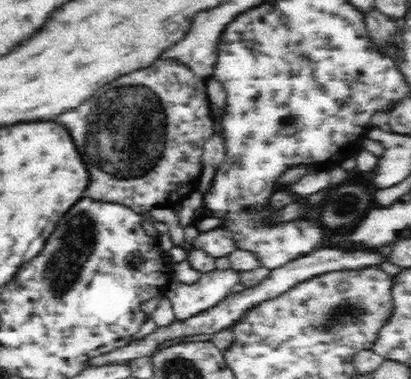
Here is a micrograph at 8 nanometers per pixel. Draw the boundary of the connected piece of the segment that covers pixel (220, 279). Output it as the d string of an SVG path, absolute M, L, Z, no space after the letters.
M215 269L202 274L195 284L171 280L164 288L163 297L173 303L176 320L184 321L190 316L213 308L223 298L233 295L233 288L239 283L239 271Z

